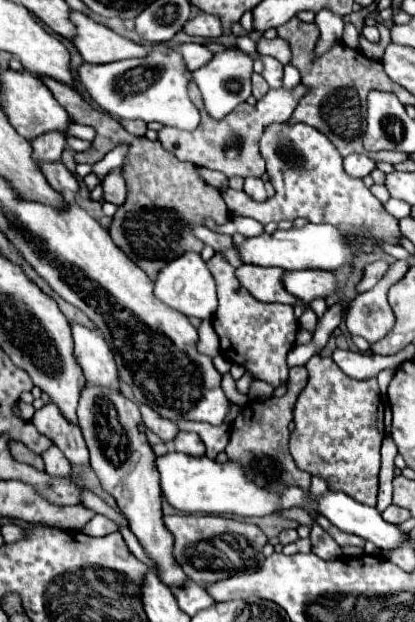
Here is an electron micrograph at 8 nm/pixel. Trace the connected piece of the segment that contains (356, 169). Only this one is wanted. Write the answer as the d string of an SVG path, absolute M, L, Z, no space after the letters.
M348 155L344 157L344 171L350 175L350 177L366 177L372 169L376 167L376 163L366 157L366 155Z

